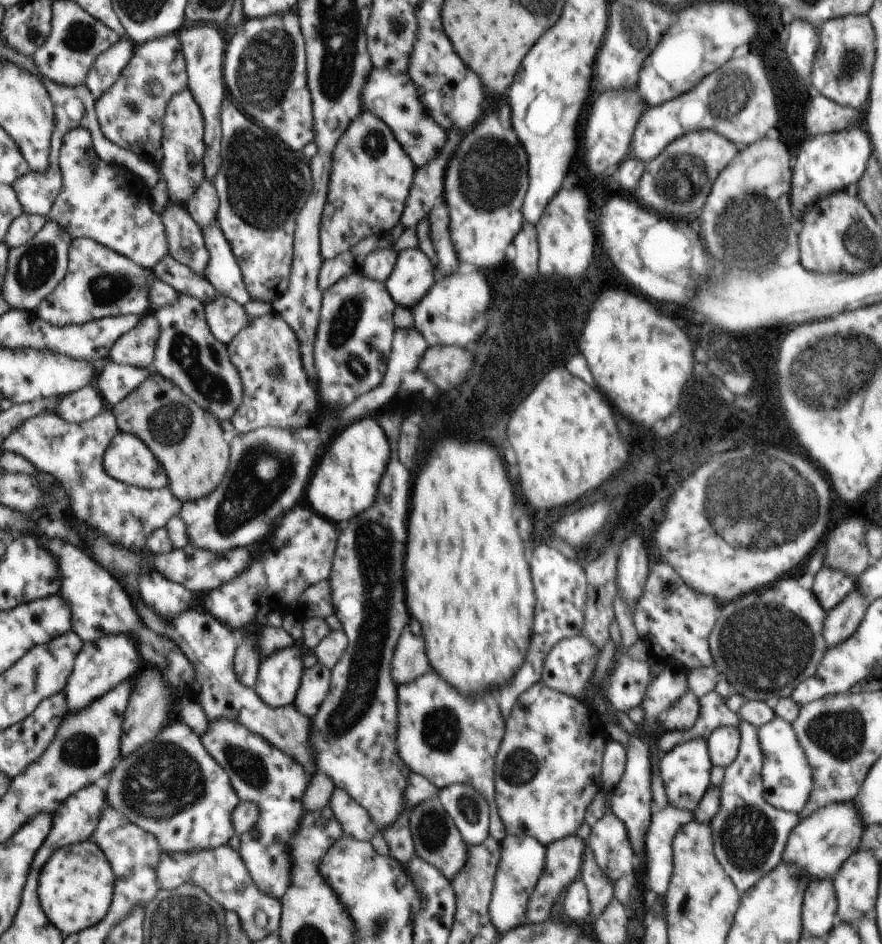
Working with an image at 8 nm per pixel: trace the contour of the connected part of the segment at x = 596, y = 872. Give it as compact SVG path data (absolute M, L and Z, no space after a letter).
M588 848L588 856L584 856L580 878L588 889L591 914L594 920L613 899L615 882L598 866L594 853Z

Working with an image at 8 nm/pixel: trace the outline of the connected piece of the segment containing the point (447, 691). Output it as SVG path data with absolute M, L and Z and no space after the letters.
M428 672L420 680L416 679L400 685L397 690L396 744L402 762L408 766L412 773L421 774L439 790L456 783L471 784L489 802L491 814L489 836L500 842L507 834L503 822L497 814L494 765L502 736L504 736L504 718L498 710L496 700L492 698L492 694L486 694L482 698L464 698L434 672Z

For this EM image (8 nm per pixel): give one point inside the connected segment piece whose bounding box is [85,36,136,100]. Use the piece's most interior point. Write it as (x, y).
(106, 69)

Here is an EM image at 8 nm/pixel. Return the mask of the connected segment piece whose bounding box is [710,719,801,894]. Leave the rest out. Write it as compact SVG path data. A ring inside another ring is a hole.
M742 719L739 722L741 734L740 748L734 762L725 768L724 780L721 783L721 806L711 821L713 847L716 858L725 873L732 879L741 894L752 888L765 874L774 870L782 861L782 853L788 842L791 830L801 821L799 814L780 810L772 806L765 798L763 791L763 752L759 741L758 729Z

